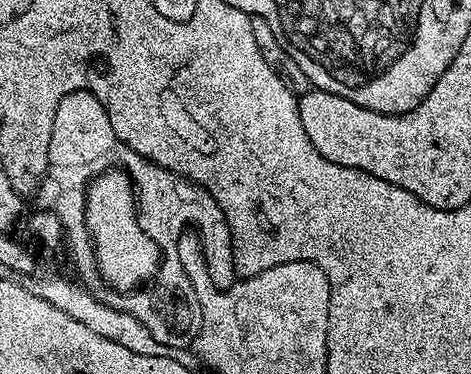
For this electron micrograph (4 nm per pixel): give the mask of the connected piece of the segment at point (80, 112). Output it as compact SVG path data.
M72 91L62 97L52 118L50 151L47 154L47 173L56 173L56 183L84 184L84 171L98 167L107 172L114 161L118 140L108 121L108 111L90 91Z

